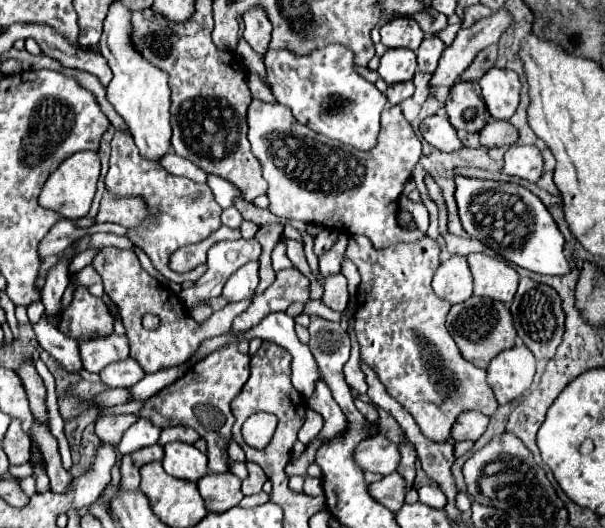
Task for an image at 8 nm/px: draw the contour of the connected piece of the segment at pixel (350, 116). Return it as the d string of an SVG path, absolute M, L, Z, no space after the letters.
M328 45L310 55L298 57L290 51L270 51L264 55L268 81L278 103L286 105L296 121L322 133L324 137L342 141L344 145L370 151L378 143L380 115L386 109L386 97L354 71L352 53L342 45Z

